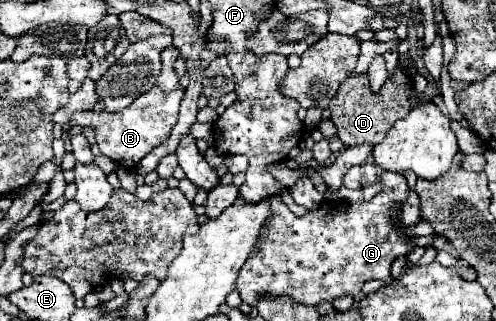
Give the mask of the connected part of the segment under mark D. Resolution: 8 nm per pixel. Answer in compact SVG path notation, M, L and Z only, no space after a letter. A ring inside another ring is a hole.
M400 68L396 70L396 74L392 78L386 80L380 94L370 92L370 84L364 74L348 76L344 80L344 86L340 86L340 94L336 94L336 98L332 98L332 102L328 106L330 120L338 130L338 138L346 146L358 146L358 144L376 146L388 134L388 130L394 126L394 122L408 116L412 96L414 96L412 78L406 72L402 72Z

